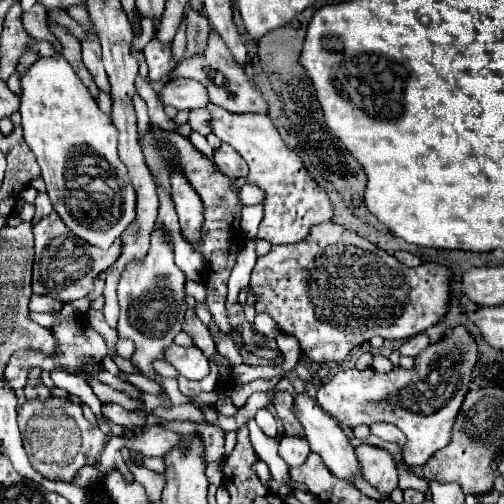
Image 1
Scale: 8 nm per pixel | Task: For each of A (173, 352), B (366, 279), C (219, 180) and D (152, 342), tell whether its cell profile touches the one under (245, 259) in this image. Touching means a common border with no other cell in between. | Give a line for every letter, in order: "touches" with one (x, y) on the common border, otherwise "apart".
A: apart
B: touches (251, 271)
C: touches (232, 269)
D: apart

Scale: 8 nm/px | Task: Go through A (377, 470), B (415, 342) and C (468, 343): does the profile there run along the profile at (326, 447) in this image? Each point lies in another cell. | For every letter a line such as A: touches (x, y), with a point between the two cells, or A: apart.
A: touches (358, 462)
B: apart
C: touches (328, 413)

